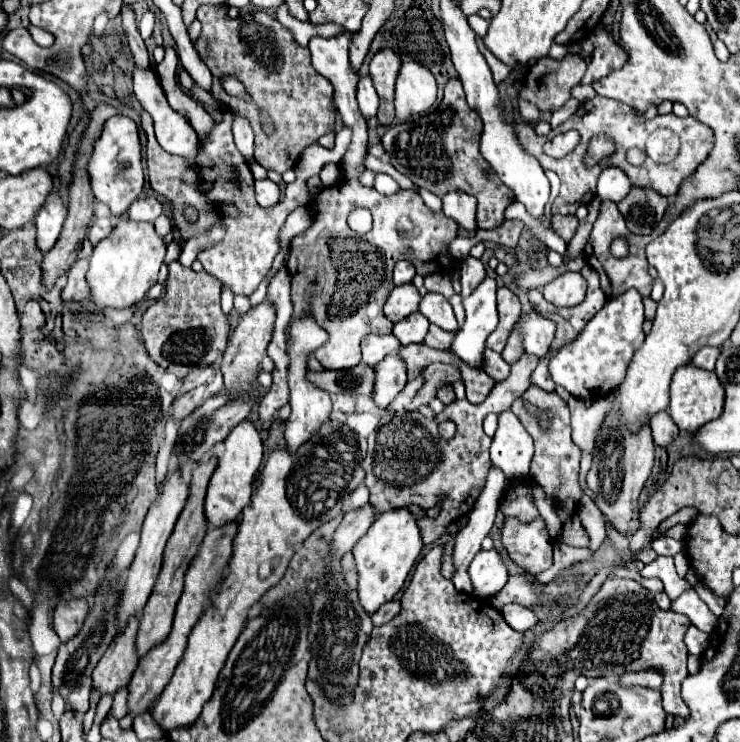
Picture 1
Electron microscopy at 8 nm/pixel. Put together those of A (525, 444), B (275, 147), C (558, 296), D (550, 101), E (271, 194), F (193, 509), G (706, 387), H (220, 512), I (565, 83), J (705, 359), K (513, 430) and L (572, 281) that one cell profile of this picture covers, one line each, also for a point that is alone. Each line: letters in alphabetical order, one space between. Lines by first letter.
A K
B
C L
D I
E
F
G
H
J

